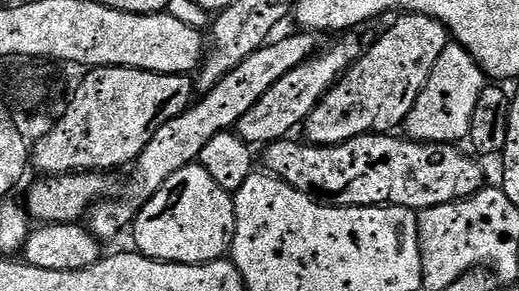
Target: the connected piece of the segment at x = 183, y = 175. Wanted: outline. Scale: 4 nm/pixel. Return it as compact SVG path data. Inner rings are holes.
M200 164L185 166L175 172L155 192L148 201L136 211L131 223L133 242L138 251L155 262L178 262L181 266L204 266L207 262L224 259L233 245L233 229L235 228L234 195L230 191L219 188L215 180Z

